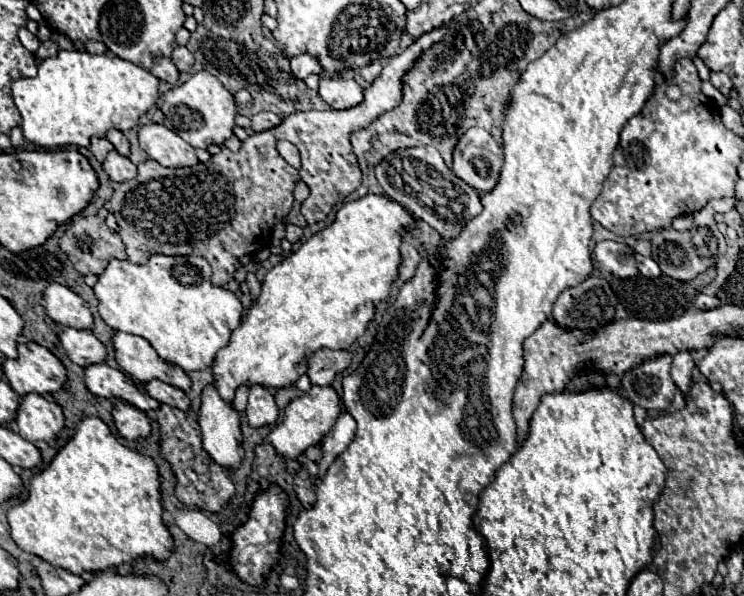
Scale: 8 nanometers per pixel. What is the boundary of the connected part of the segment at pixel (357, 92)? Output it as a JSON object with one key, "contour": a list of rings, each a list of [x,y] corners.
{"contour":[[[321,78],[319,94],[335,110],[347,110],[363,102],[363,88],[355,80]]]}

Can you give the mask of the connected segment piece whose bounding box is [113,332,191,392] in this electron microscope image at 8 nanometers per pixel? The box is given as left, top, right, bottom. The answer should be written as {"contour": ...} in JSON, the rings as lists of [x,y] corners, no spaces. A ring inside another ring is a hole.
{"contour":[[[115,332],[113,346],[115,346],[115,356],[119,366],[131,378],[139,382],[149,382],[157,378],[161,382],[181,388],[183,392],[191,388],[189,376],[179,366],[159,358],[155,348],[145,338],[125,334],[125,332]]]}

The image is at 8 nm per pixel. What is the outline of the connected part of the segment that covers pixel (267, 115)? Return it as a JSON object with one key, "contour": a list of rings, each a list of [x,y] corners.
{"contour":[[[259,112],[259,114],[255,114],[251,118],[251,122],[253,122],[251,126],[253,126],[255,132],[263,132],[263,130],[275,128],[281,122],[281,118],[277,114],[273,114],[273,112]]]}

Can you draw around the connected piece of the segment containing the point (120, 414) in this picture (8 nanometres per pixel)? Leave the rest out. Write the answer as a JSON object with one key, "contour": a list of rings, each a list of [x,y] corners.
{"contour":[[[119,402],[113,408],[113,420],[115,420],[115,426],[117,426],[119,434],[125,440],[145,438],[145,436],[151,434],[151,422],[149,422],[149,418],[145,416],[145,412],[141,412],[133,404]]]}

